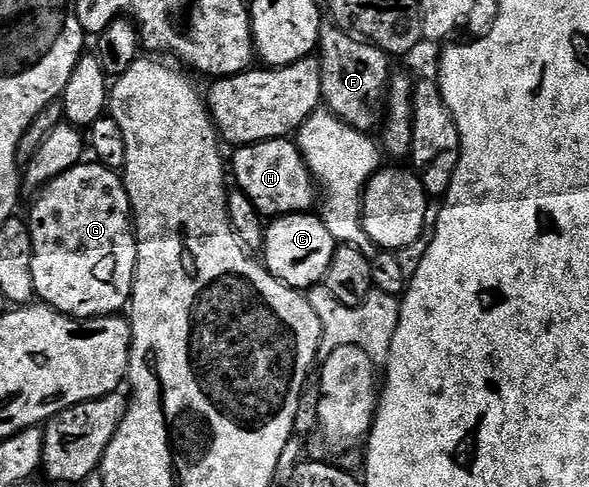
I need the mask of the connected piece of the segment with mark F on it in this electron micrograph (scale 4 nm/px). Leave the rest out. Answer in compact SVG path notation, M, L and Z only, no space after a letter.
M332 25L322 26L317 51L321 60L321 98L324 106L349 127L373 133L381 119L381 98L389 83L390 56L373 43L366 43L364 39Z

